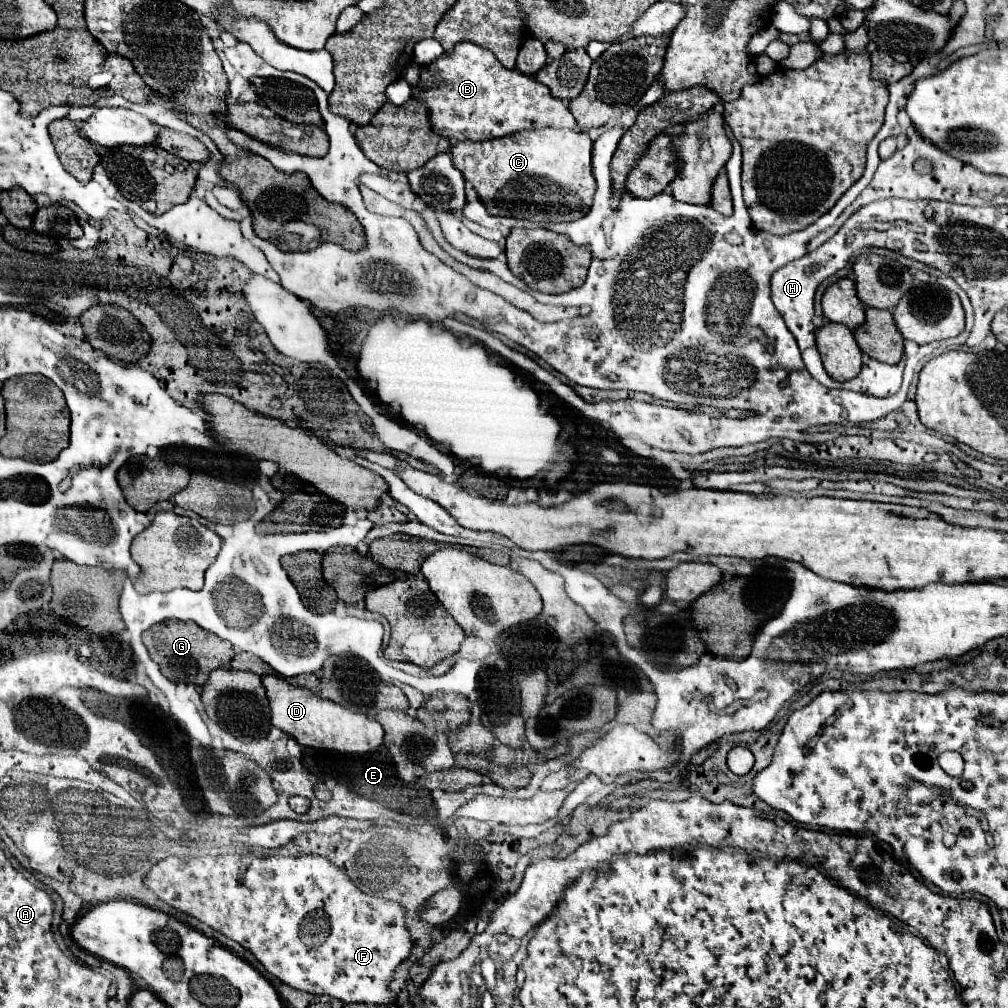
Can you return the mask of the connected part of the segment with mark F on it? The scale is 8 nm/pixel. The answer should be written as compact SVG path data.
M167 856L147 872L145 886L165 904L239 942L255 954L269 974L297 990L325 994L345 1004L393 1004L397 1000L389 984L397 966L413 948L409 928L405 926L407 912L397 902L363 894L349 876L325 856Z

